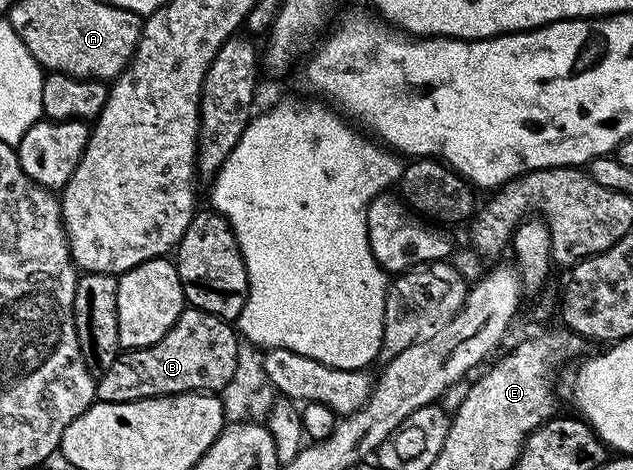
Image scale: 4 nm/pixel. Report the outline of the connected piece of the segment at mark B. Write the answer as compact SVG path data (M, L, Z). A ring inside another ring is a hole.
M186 308L175 320L175 324L167 332L167 336L163 336L163 340L138 350L127 350L117 355L117 359L111 364L111 368L107 368L96 379L96 401L131 402L174 394L221 392L235 374L238 339L238 333L230 323L202 310Z

